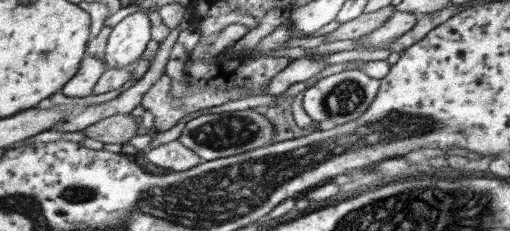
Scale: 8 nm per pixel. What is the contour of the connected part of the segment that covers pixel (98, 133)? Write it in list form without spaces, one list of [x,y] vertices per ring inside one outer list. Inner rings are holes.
[[[116,114],[106,117],[96,124],[80,129],[85,137],[104,143],[124,143],[135,135],[136,127],[142,129],[139,119],[130,118],[128,114]]]

